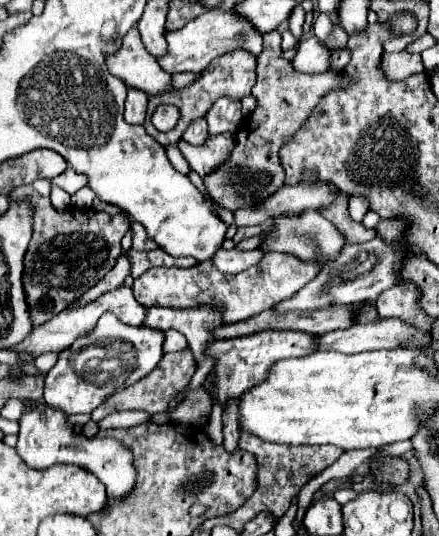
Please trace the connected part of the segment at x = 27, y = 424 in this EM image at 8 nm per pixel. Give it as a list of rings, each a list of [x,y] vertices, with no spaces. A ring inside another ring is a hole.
[[[32,402],[32,410],[22,414],[20,432],[16,444],[18,456],[32,468],[48,468],[54,464],[76,464],[90,470],[104,486],[110,498],[126,496],[136,482],[136,470],[132,466],[132,452],[112,438],[86,438],[72,432],[64,412],[52,410],[46,404]]]

